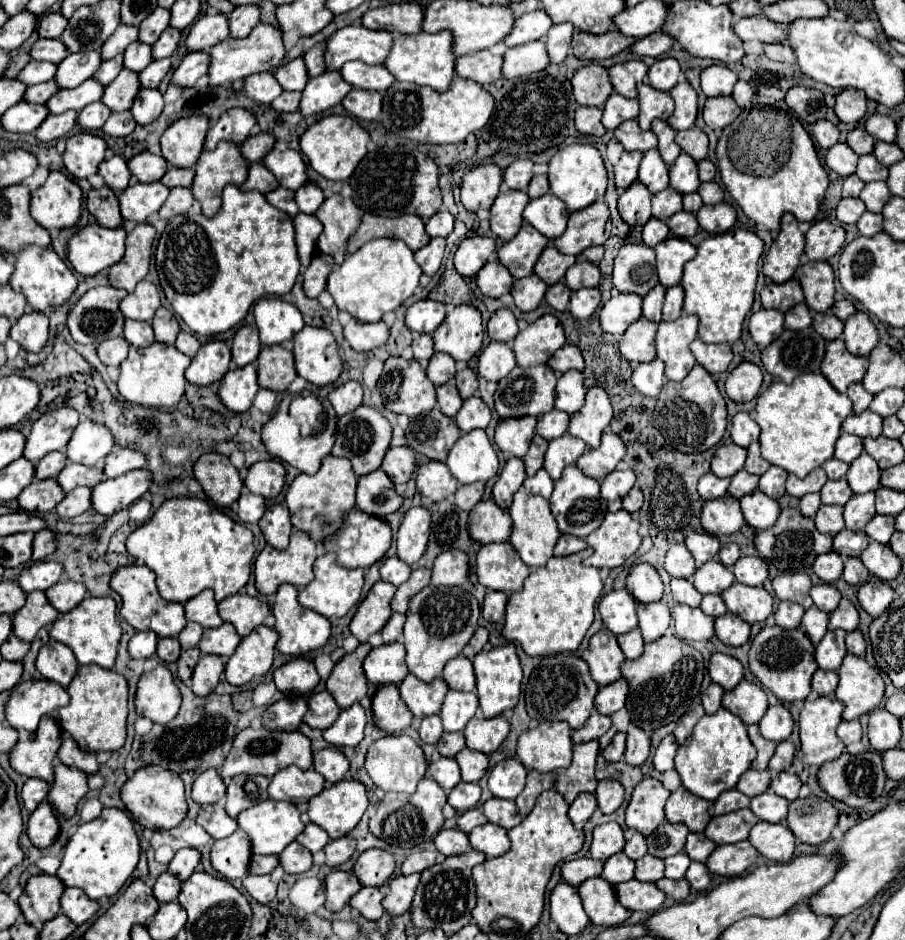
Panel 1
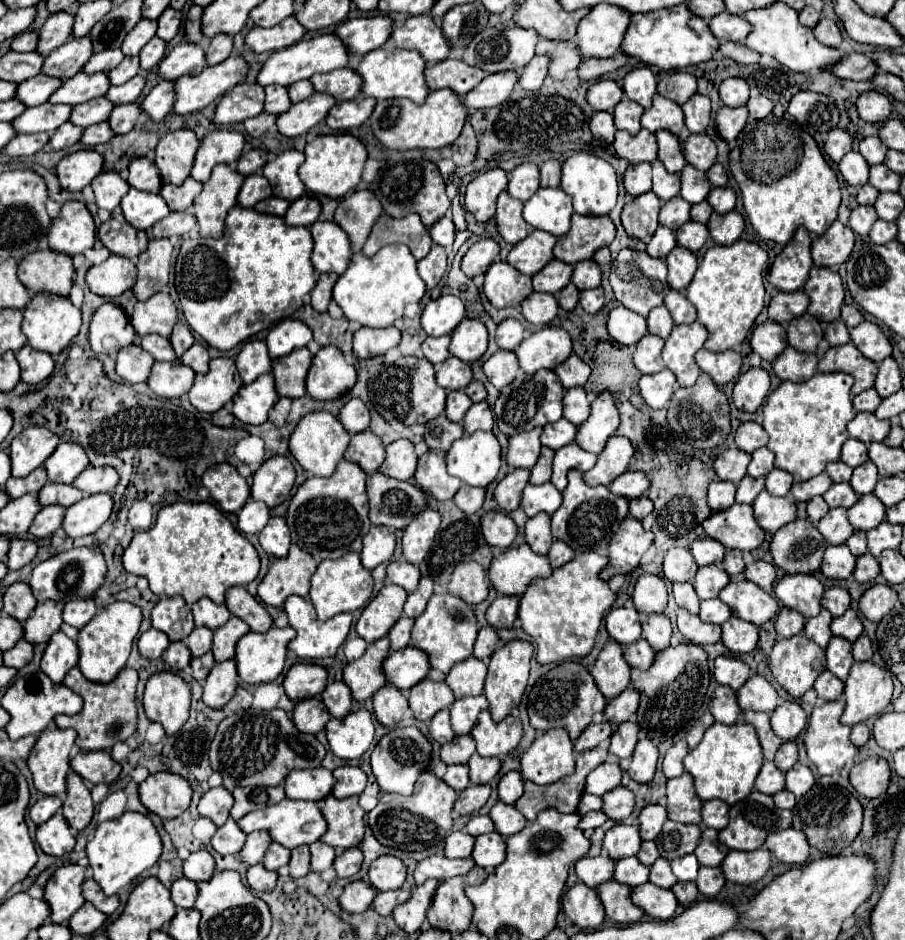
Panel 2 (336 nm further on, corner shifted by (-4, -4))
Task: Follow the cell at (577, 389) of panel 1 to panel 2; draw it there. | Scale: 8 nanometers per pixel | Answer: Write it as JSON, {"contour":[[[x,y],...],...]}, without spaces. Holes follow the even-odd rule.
{"contour":[[[581,386],[571,388],[565,392],[563,398],[563,418],[567,418],[571,424],[579,426],[589,418],[589,400]]]}

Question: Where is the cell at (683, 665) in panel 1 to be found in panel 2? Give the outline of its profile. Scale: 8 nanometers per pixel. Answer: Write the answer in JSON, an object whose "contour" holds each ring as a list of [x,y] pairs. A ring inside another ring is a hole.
{"contour":[[[679,644],[657,652],[655,662],[647,670],[631,670],[631,682],[641,692],[641,704],[637,710],[637,722],[645,734],[655,740],[677,742],[685,738],[685,732],[701,718],[705,692],[709,688],[707,654],[701,646]]]}

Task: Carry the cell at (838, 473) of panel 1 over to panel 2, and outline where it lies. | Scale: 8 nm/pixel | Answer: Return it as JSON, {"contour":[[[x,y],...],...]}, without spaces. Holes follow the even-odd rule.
{"contour":[[[837,460],[837,462],[827,464],[827,474],[831,476],[833,482],[849,482],[851,474],[853,474],[853,468],[843,464],[841,460]]]}

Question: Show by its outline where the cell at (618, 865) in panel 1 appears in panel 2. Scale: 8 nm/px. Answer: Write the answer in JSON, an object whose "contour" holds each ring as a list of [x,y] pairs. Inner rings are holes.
{"contour":[[[637,856],[631,858],[623,858],[617,860],[617,870],[615,870],[615,880],[619,880],[621,884],[627,884],[631,888],[635,888],[637,884],[645,884],[649,878],[649,866],[641,864],[637,860]]]}

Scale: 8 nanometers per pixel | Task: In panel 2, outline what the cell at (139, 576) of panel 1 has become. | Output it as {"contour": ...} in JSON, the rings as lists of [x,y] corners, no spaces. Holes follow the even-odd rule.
{"contour":[[[179,596],[159,600],[157,606],[153,608],[151,620],[153,620],[153,626],[157,630],[165,632],[171,642],[185,640],[191,634],[191,630],[195,628],[193,616],[191,616],[191,606],[187,606],[187,602]]]}

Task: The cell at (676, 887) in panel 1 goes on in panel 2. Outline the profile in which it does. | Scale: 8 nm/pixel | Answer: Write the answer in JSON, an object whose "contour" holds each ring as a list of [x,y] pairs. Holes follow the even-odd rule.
{"contour":[[[677,882],[673,888],[671,888],[677,896],[677,900],[683,904],[683,906],[689,906],[697,900],[699,896],[699,890],[695,886],[695,882]]]}

